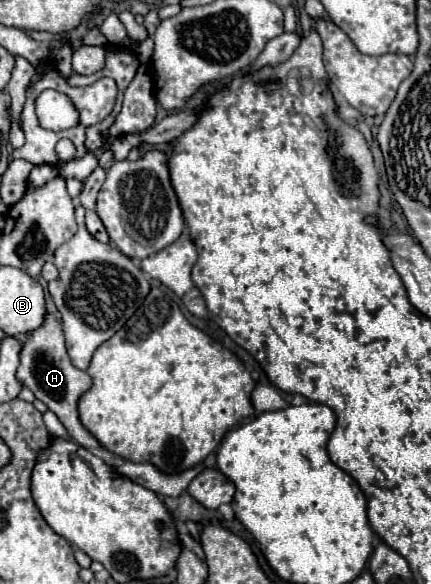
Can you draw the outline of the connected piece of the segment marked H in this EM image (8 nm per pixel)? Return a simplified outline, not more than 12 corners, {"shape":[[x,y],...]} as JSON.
{"shape":[[61,320],[27,332],[17,380],[85,448],[77,400],[91,376],[71,364]]}

